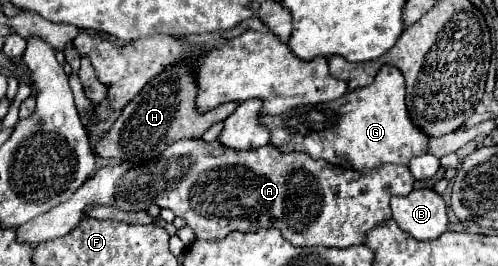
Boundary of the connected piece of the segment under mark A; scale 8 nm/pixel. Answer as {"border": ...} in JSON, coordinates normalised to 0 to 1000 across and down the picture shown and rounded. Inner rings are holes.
{"border":[[[365,523],[345,538],[321,590],[289,613],[289,620],[233,620],[205,628],[193,643],[185,673],[177,673],[145,748],[108,778],[104,793],[64,823],[64,838],[48,838],[36,861],[36,906],[44,914],[84,914],[112,891],[133,883],[141,861],[157,846],[169,816],[169,778],[177,763],[225,771],[249,793],[293,793],[301,771],[317,771],[325,786],[345,786],[357,816],[369,816],[373,838],[390,861],[398,898],[430,906],[450,898],[462,868],[522,868],[522,861],[558,861],[574,906],[586,921],[651,921],[651,929],[703,929],[731,921],[735,876],[779,823],[787,823],[783,741],[787,733],[819,733],[831,703],[831,665],[811,620],[767,620],[739,650],[719,650],[711,635],[687,635],[663,620],[647,598],[631,605],[614,575],[566,575],[550,545],[530,545],[506,568],[478,568],[462,553],[446,553],[446,538],[410,538],[406,523]]]}

